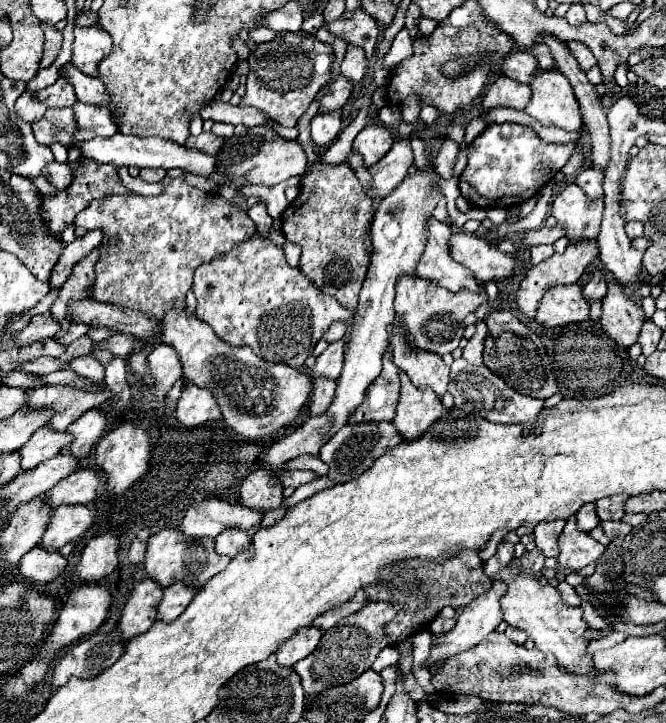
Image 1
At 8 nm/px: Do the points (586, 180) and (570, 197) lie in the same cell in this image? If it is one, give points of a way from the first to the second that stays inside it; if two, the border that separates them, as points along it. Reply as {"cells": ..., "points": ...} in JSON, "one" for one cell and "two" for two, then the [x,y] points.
{"cells":"two","points":[[572,181],[575,184],[577,184],[577,186],[579,186],[579,188],[581,188],[581,190],[585,192],[585,194],[589,198],[602,198]]}

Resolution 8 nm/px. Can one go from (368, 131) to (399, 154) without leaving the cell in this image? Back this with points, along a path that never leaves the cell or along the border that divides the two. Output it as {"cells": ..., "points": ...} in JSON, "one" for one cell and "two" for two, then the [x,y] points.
{"cells":"two","points":[[366,167],[377,164],[389,152],[396,139]]}

